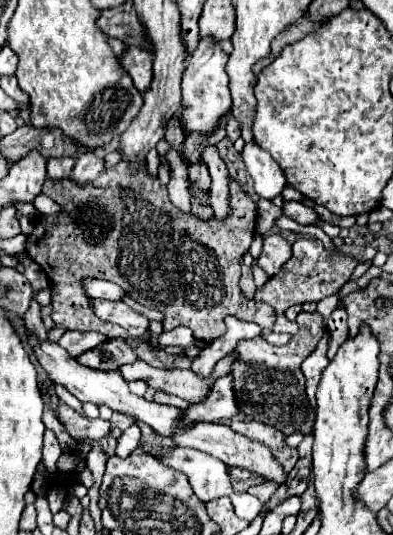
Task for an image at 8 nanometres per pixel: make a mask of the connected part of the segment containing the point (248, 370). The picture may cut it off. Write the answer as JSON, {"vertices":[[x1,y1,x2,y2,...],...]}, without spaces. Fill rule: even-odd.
{"vertices":[[299,312,299,332,291,336,291,340,283,346,273,346,263,336,237,342,235,352,239,356,231,364,231,376,235,382,233,390,239,412,251,416,257,422,275,426,283,434,311,434,315,410,311,408,305,394,305,376,301,372,301,362,317,348,323,334,325,320,319,312]]}

